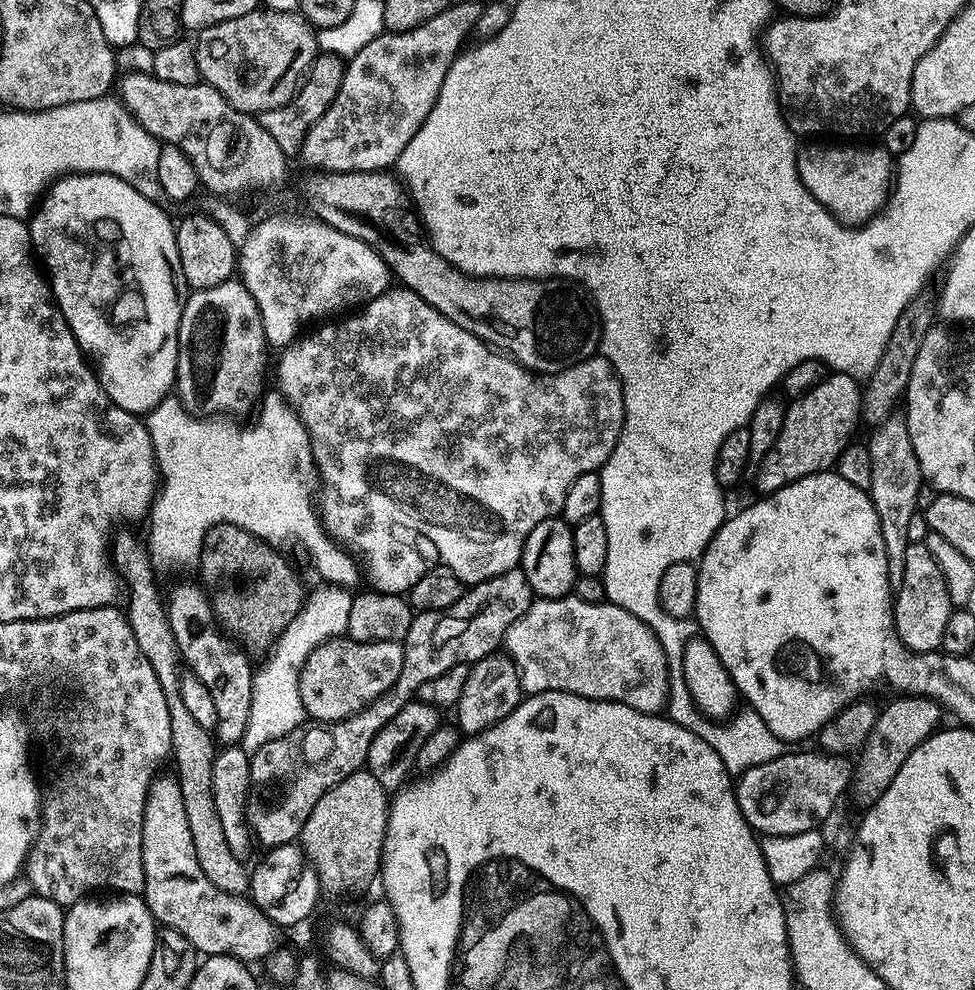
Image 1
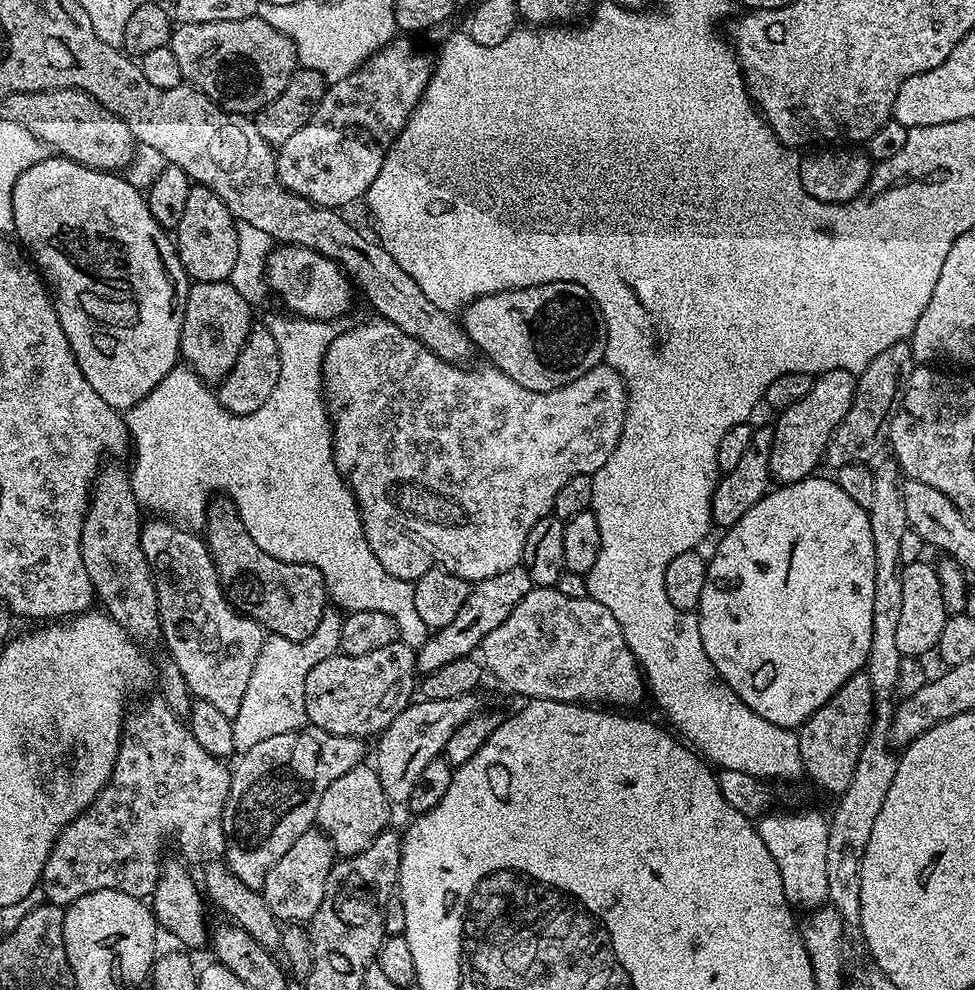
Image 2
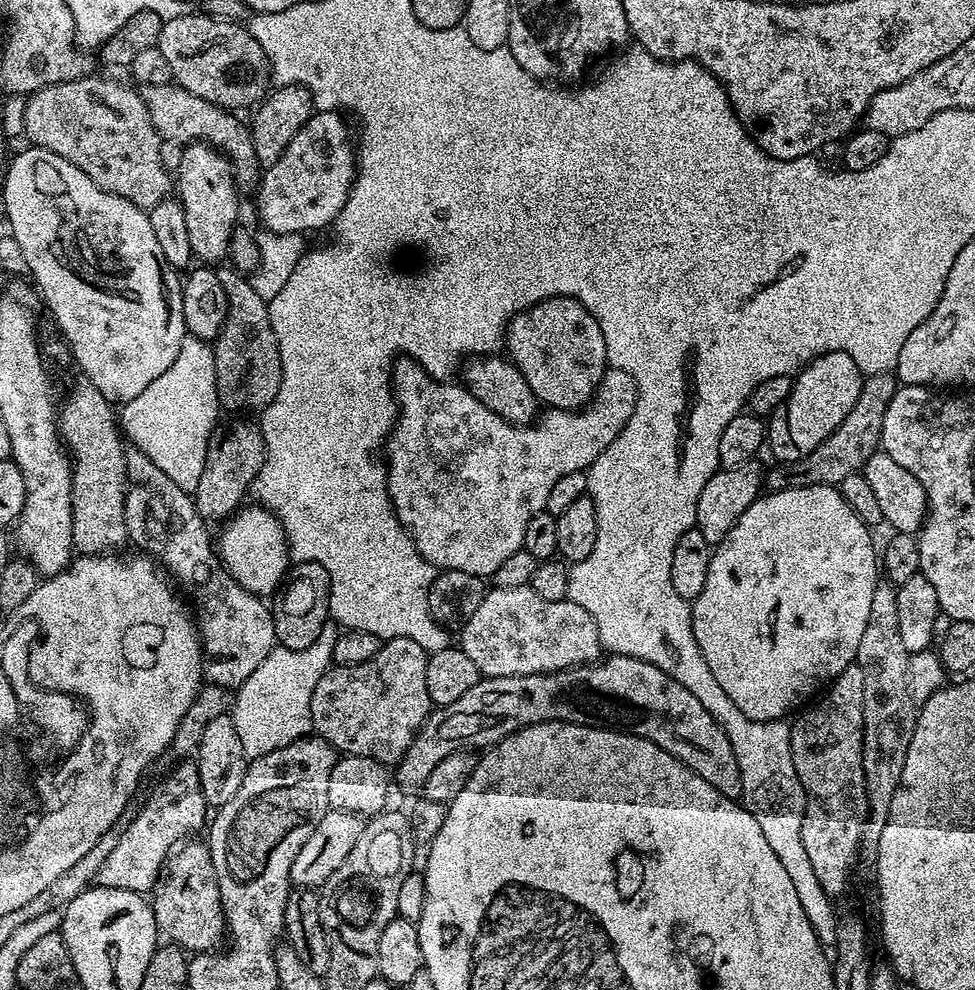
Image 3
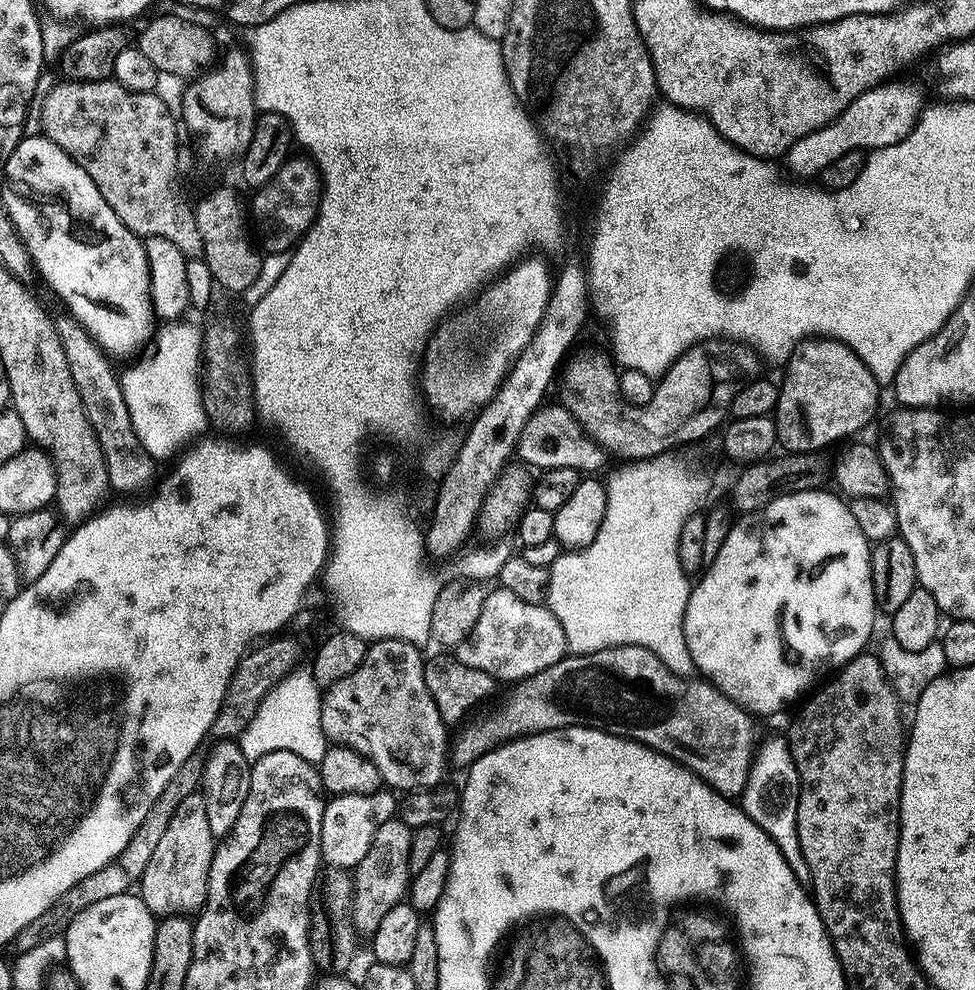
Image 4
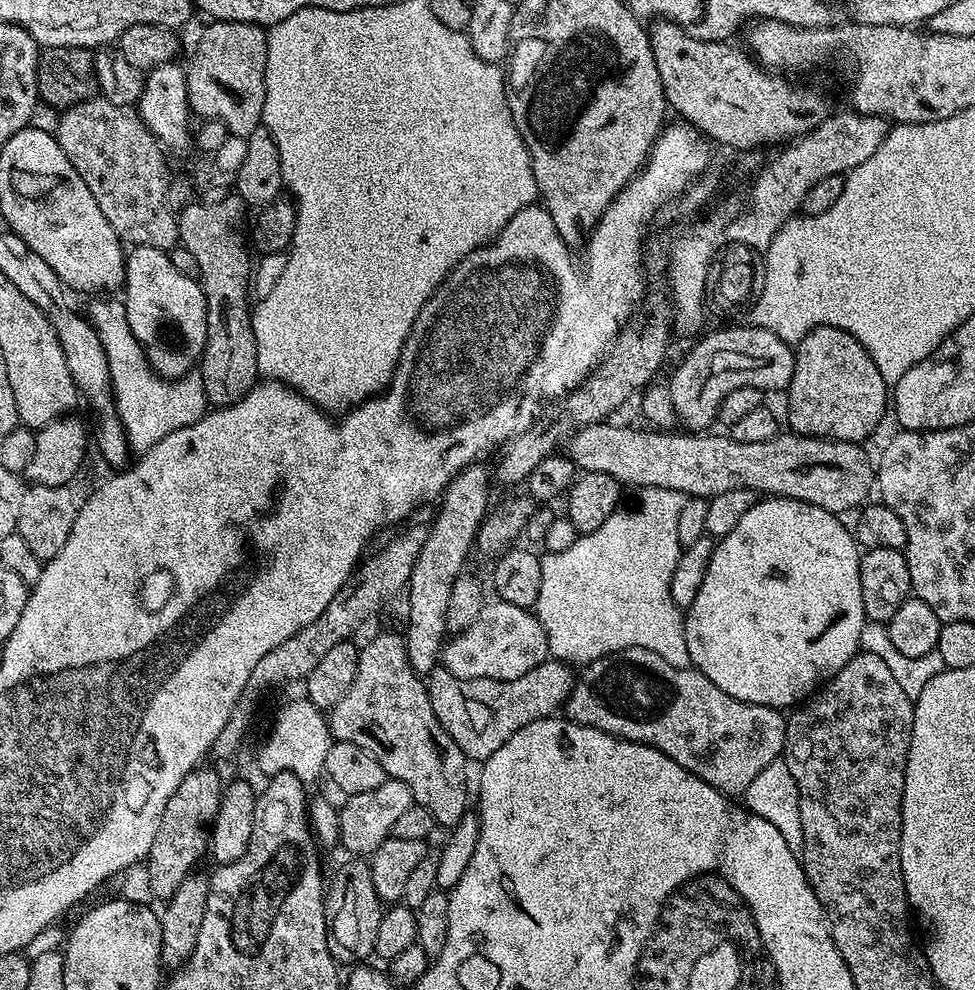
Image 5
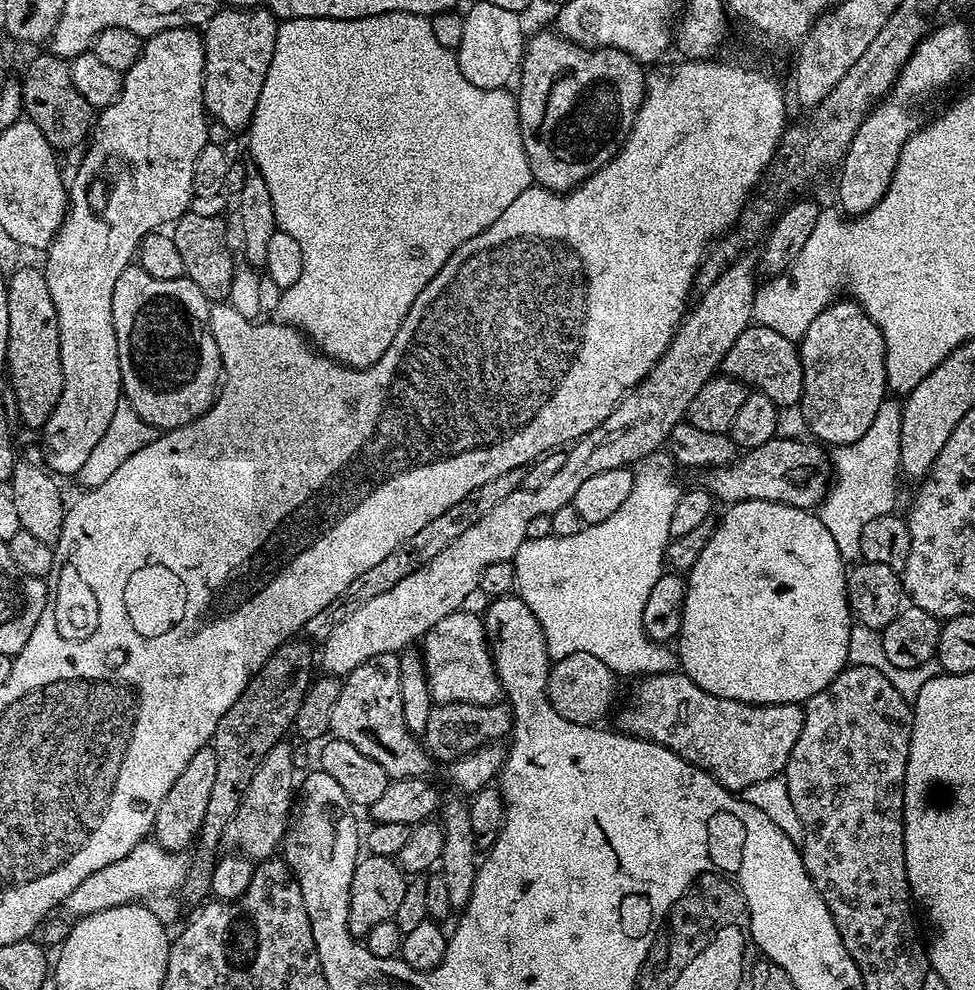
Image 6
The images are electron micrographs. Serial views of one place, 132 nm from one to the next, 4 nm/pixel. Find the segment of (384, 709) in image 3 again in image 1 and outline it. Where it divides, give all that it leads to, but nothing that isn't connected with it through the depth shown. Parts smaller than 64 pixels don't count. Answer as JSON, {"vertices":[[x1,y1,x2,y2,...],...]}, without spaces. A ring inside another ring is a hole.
{"vertices":[[347,635,322,641,300,672,301,705,316,722,345,720,379,698,402,674,404,646,398,640,354,640]]}

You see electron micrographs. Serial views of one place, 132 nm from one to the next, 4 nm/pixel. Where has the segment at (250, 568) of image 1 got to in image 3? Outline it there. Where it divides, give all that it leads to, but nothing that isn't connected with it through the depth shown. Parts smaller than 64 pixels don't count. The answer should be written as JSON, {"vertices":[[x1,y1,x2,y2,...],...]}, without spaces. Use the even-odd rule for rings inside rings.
{"vertices":[[232,420,211,429,208,449,194,493,196,509,205,522,227,521,236,515,249,495,258,470,262,470,266,458,266,442,259,423,248,420],[296,562,291,565,284,583,280,585,270,604,279,647,294,651,305,650,318,638,324,624,330,620,328,599,331,593,330,578,321,564]]}

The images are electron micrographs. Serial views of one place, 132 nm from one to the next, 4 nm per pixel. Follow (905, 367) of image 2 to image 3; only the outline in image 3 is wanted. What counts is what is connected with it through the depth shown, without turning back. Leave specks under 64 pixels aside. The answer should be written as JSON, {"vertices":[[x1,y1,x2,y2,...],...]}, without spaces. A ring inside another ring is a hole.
{"vertices":[[879,372,873,376,865,376,864,385,858,394,858,402,854,402,854,410,842,418,842,422,815,448,804,460,796,460,793,464,777,463,776,468,769,467,766,472,766,484,773,492,783,488,805,488,806,486,839,486,842,478,861,471,864,463,880,448,882,434,882,418,886,418,886,410,890,406,890,398,894,398,898,381,892,372]]}

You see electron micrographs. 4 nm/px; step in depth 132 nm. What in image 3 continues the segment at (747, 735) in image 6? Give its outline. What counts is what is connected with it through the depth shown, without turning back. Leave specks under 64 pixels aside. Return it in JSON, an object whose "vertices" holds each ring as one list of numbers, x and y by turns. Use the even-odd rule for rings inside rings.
{"vertices":[[605,655,590,663,578,664,575,668,563,668,557,672,543,672,529,676,486,676,470,686,462,698,457,698,452,704,445,704,429,712,424,724,418,730,414,742,406,750,406,754,395,765,394,780,404,788,423,789,424,783,434,766,446,758,451,752,461,748,464,750,487,750,500,740,505,740,510,734,522,730,538,722,561,720,571,724,585,724,591,728,614,728,621,732,630,732,633,736,641,736,666,750,666,754,674,754,678,762,690,766,694,774,706,778,714,790,718,790,726,798,739,801,742,796,742,778,738,758,734,758,734,746,730,746,730,738,718,726,718,722,682,686,682,682,674,682,670,674,658,670,658,666,650,666,650,662,642,662,642,658,629,656]]}

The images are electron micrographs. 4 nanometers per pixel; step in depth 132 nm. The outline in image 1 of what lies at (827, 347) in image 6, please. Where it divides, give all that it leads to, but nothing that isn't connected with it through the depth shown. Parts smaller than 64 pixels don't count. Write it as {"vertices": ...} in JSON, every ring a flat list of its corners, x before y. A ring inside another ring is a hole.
{"vertices":[[832,372,825,375,818,386,814,386,806,394,795,397,786,407,786,418,782,422,782,430,774,442,774,446,755,465,757,493,767,494,782,490,795,480,806,478,815,472,827,472,835,465,842,450,853,439,852,431,862,420,862,388,853,376,844,372]]}

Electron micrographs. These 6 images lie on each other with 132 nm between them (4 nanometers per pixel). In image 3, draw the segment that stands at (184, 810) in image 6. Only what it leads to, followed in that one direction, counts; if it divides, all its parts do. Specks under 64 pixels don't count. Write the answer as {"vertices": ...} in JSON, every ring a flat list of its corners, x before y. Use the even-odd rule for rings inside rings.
{"vertices":[[192,838,173,851,162,876,162,883,155,889,150,903,157,929,164,932,171,943,177,944,188,954,208,954,221,947,226,936,222,898,218,878,207,843]]}

